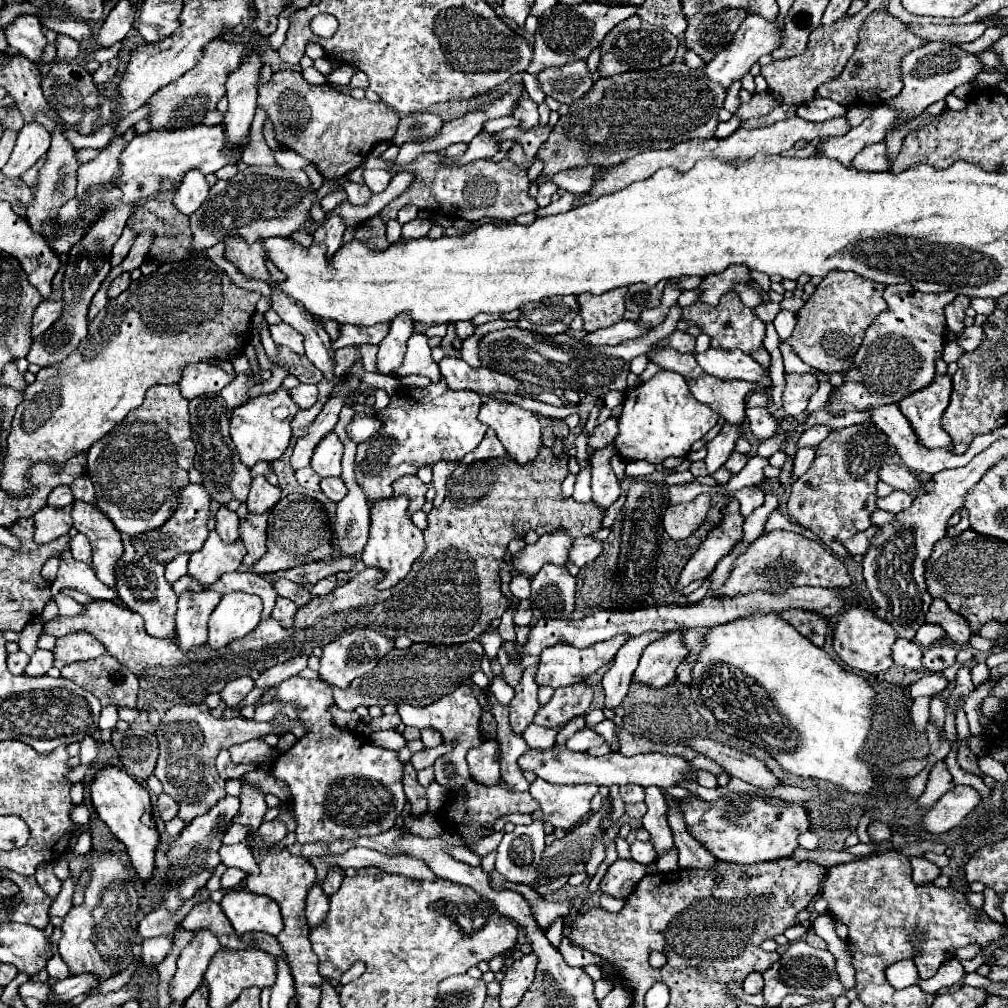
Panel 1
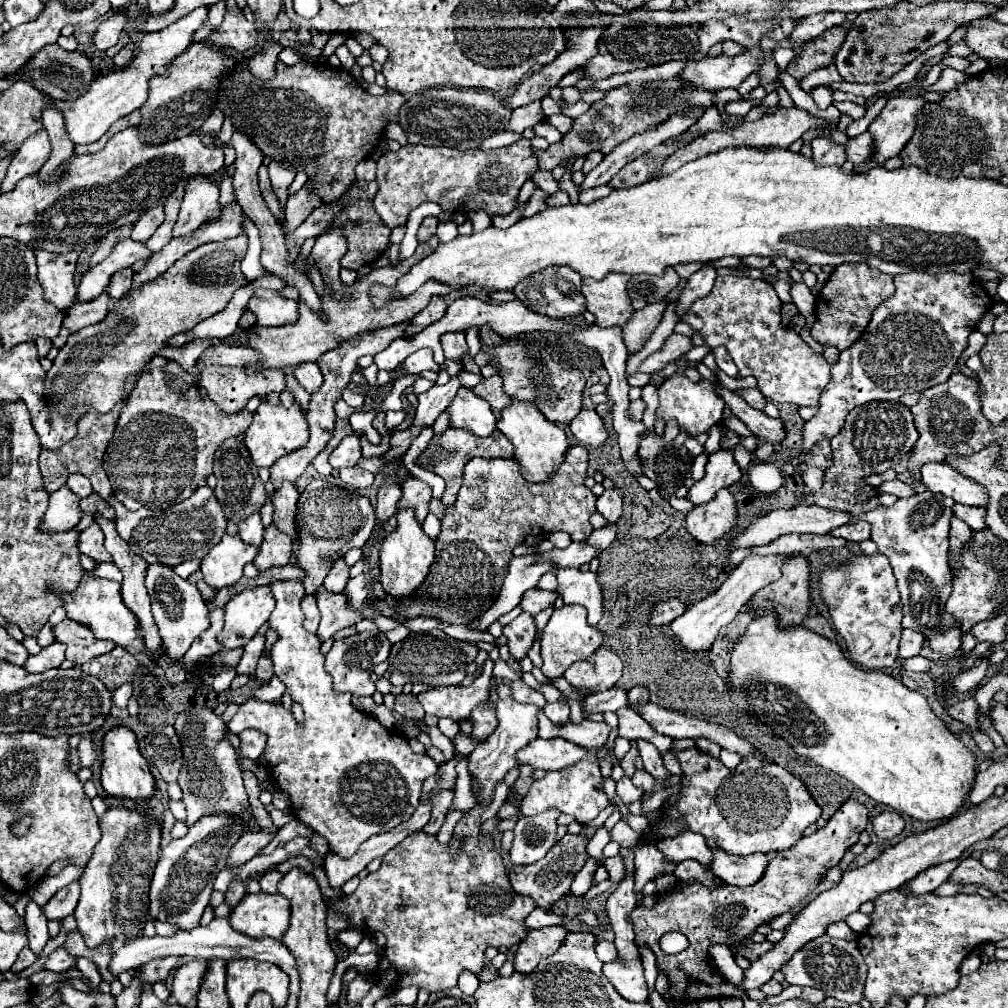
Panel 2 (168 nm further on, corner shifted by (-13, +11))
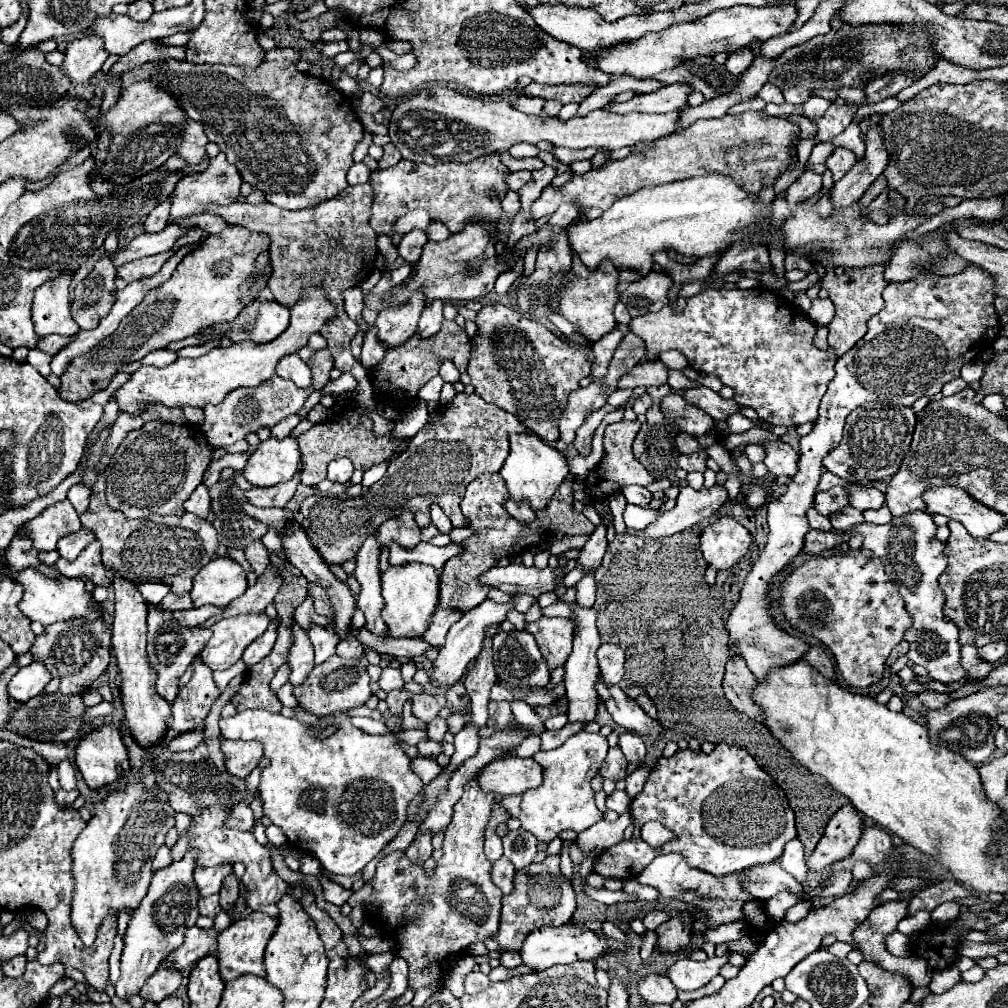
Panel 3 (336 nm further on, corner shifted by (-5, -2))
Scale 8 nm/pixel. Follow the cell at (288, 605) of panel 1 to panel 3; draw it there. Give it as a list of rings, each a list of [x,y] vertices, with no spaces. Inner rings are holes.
[[[312,624],[308,628],[308,638],[316,650],[316,664],[322,664],[324,660],[336,654],[336,644],[340,642],[340,638],[334,632],[328,632],[322,626]]]

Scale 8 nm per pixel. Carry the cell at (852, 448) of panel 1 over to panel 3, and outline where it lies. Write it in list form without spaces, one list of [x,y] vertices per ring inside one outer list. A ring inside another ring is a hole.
[[[868,402],[856,408],[844,426],[842,442],[822,460],[824,468],[844,478],[850,484],[870,484],[886,480],[898,472],[904,456],[908,454],[916,416],[908,406],[882,406],[880,402]]]

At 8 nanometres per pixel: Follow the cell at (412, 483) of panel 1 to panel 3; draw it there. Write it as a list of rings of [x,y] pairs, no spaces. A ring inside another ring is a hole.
[[[404,510],[400,516],[386,520],[378,528],[380,546],[386,546],[390,540],[396,540],[404,548],[414,548],[420,544],[420,526],[416,524],[412,512]]]

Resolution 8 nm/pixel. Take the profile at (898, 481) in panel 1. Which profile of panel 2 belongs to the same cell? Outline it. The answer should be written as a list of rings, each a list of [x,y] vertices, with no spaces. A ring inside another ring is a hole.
[[[940,463],[924,465],[922,483],[928,491],[952,497],[956,503],[976,505],[976,507],[988,505],[988,491],[974,479],[952,469],[950,465],[940,465]]]

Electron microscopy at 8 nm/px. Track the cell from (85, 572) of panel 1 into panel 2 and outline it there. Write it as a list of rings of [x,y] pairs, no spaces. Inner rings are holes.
[[[100,563],[96,571],[88,571],[86,577],[102,577],[102,579],[110,579],[110,581],[122,581],[122,573],[120,569],[116,569],[114,563]]]

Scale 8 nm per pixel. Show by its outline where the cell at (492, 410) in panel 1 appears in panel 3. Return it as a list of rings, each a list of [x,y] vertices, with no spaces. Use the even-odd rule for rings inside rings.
[[[522,432],[522,434],[510,436],[510,454],[500,474],[506,482],[506,488],[512,500],[530,500],[530,506],[534,510],[540,510],[552,500],[552,494],[556,492],[556,488],[560,486],[560,482],[566,478],[568,472],[570,468],[564,454],[554,446],[544,444],[544,440],[540,440],[536,434]]]

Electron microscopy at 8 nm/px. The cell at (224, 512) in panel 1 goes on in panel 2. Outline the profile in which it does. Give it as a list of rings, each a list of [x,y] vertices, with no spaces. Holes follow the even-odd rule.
[[[252,515],[252,519],[238,525],[238,535],[244,543],[260,547],[264,541],[264,527],[260,523],[260,515]]]

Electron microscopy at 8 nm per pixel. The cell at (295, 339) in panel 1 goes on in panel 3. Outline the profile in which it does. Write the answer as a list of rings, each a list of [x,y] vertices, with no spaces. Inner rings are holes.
[[[254,300],[250,306],[240,310],[240,316],[234,322],[216,324],[214,328],[218,330],[218,334],[212,334],[210,328],[202,330],[202,334],[206,334],[208,338],[220,338],[222,332],[234,342],[252,340],[264,344],[264,342],[272,342],[288,328],[288,318],[290,318],[290,310],[282,308],[282,304],[268,302],[268,300]]]

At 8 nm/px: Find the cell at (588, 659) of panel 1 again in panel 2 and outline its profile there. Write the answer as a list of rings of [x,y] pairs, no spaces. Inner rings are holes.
[[[564,605],[560,609],[554,609],[552,617],[548,619],[546,627],[544,627],[544,633],[542,633],[542,639],[540,639],[540,645],[542,645],[542,659],[544,659],[544,665],[542,665],[542,673],[548,677],[548,679],[558,679],[562,677],[562,673],[566,671],[568,665],[580,661],[580,659],[586,659],[588,655],[592,655],[598,647],[602,647],[602,633],[594,627],[588,625],[586,621],[586,609],[582,609],[580,605]]]

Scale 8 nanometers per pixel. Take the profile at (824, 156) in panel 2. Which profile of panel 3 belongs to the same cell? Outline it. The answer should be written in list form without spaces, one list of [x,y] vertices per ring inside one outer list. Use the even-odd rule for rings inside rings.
[[[804,170],[804,172],[800,174],[800,178],[786,190],[786,200],[788,200],[790,204],[794,204],[794,202],[798,202],[798,200],[804,200],[804,198],[814,196],[820,188],[822,188],[822,176],[816,174],[816,172]]]

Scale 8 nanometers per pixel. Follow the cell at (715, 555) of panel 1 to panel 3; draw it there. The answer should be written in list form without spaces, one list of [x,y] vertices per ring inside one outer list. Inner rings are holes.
[[[910,512],[908,516],[894,516],[890,524],[876,526],[868,522],[860,522],[846,530],[846,534],[862,536],[862,548],[868,548],[878,556],[888,572],[888,578],[896,584],[900,596],[906,602],[908,614],[912,616],[912,626],[904,634],[904,640],[910,642],[908,660],[920,664],[928,670],[930,678],[950,684],[962,680],[966,676],[960,666],[960,644],[958,644],[958,628],[944,620],[944,596],[938,584],[938,576],[946,568],[944,560],[944,542],[936,538],[936,522],[928,512]]]

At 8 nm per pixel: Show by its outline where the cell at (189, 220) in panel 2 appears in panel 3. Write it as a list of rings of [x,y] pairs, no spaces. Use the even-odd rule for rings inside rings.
[[[166,226],[158,234],[140,234],[120,254],[116,254],[112,258],[112,262],[114,262],[114,266],[120,266],[120,264],[124,264],[128,260],[136,260],[136,258],[166,252],[168,248],[172,248],[172,244],[180,236],[184,236],[184,232],[188,232],[192,228],[196,228],[196,226],[186,226],[186,228],[184,226]]]

